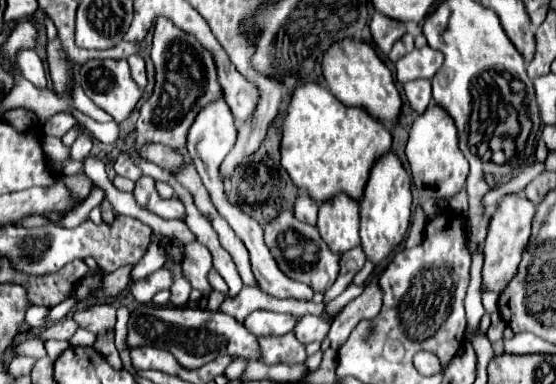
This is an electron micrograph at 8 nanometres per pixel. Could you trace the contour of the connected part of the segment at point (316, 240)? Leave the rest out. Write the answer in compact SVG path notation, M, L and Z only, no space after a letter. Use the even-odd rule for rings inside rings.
M281 211L275 219L263 225L263 231L265 231L265 245L269 247L273 259L287 277L293 277L295 281L309 285L313 291L327 291L335 283L339 275L341 255L333 253L327 247L315 225L307 225L295 219L291 211Z

